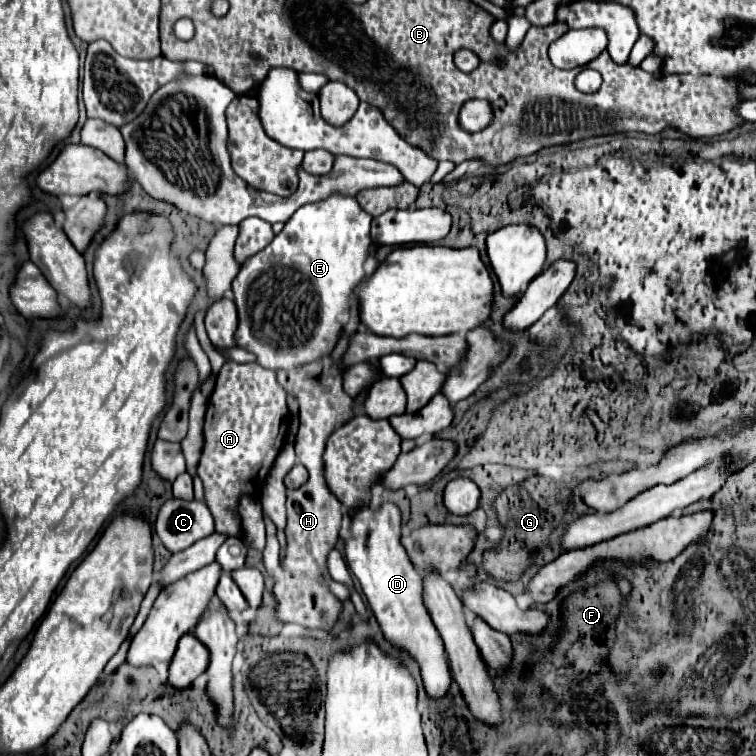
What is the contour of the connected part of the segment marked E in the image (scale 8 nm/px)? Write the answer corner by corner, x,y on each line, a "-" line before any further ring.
331,195
329,199
297,209
283,231
263,251
249,257
233,279
233,295
239,313
237,347
245,347
249,353
257,355
257,363
271,371
289,371
333,351
343,329
339,315
349,309
353,289
365,277
363,265
371,245
371,219
373,217
359,207
355,197
343,195

